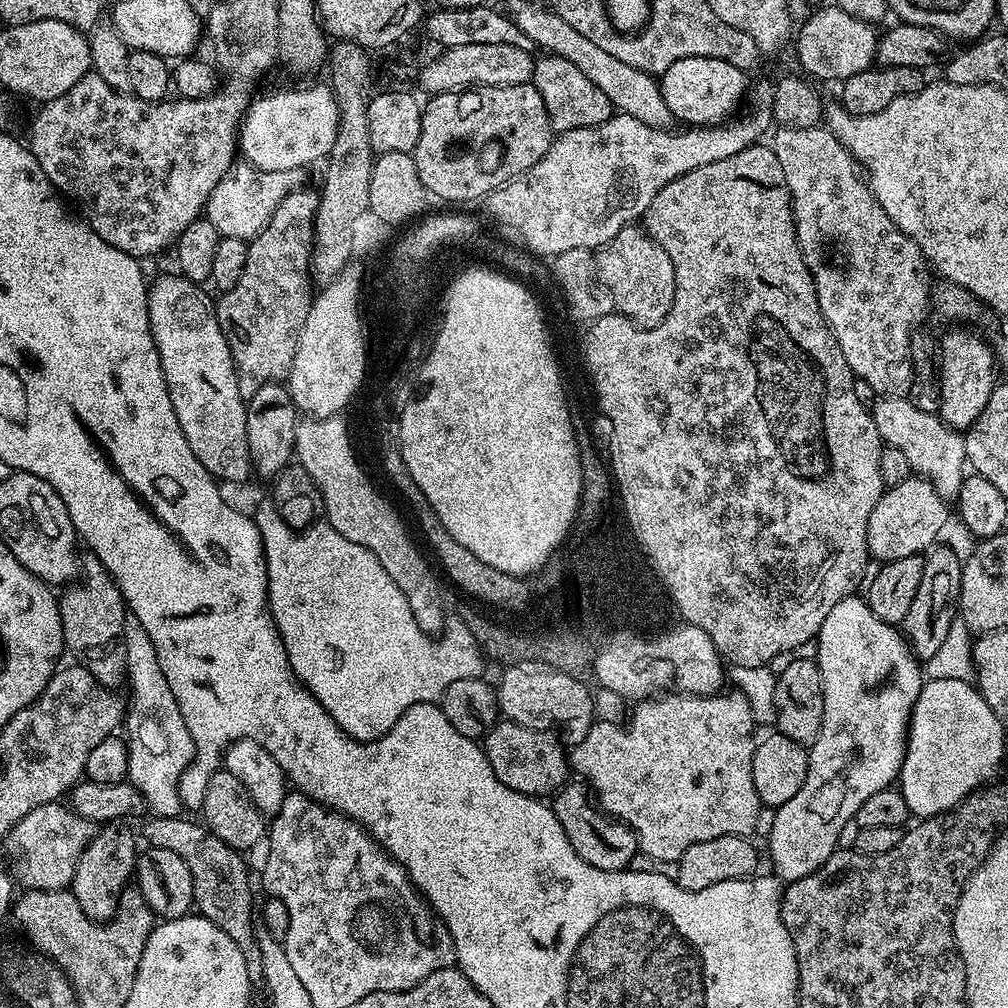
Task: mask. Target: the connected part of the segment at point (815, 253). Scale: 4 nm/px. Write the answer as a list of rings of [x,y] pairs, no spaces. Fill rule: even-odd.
[[[777,127],[775,132],[770,147],[778,154],[778,162],[782,162],[782,174],[786,174],[796,237],[816,287],[824,322],[835,334],[842,358],[846,358],[846,366],[850,366],[853,377],[867,381],[877,397],[907,397],[914,379],[912,334],[923,325],[920,323],[927,318],[928,307],[934,304],[934,288],[928,285],[930,265],[919,246],[898,230],[890,214],[878,206],[878,198],[874,198],[872,187],[862,175],[851,150],[829,128]]]

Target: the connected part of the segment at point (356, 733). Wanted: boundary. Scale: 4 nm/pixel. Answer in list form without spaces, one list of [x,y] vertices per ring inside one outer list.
[[[271,499],[257,506],[254,519],[264,543],[268,609],[286,646],[288,661],[301,684],[314,694],[346,735],[363,741],[382,738],[410,706],[439,701],[450,682],[485,675],[485,654],[467,623],[463,619],[453,624],[451,621],[439,638],[423,632],[410,610],[410,602],[406,602],[394,578],[382,570],[382,562],[366,546],[342,538],[326,522],[317,522],[303,530],[286,526]]]

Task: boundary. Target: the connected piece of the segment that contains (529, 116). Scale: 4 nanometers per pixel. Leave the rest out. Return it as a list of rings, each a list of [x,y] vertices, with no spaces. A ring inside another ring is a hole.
[[[531,82],[518,86],[482,86],[466,88],[462,92],[438,92],[429,100],[432,101],[423,105],[420,114],[422,130],[414,149],[418,178],[422,178],[422,186],[429,197],[449,200],[452,206],[464,206],[467,200],[487,197],[496,188],[521,176],[542,158],[542,154],[546,154],[554,139],[542,94],[538,94]]]

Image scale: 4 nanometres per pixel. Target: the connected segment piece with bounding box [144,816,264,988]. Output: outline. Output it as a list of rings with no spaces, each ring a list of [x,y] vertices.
[[[184,816],[151,817],[144,828],[145,843],[156,849],[171,850],[178,854],[194,878],[194,906],[197,913],[214,922],[242,950],[246,958],[246,970],[253,987],[261,987],[264,981],[262,974],[262,956],[254,930],[254,906],[250,870],[245,857],[228,843],[222,842],[199,821],[186,820]]]

